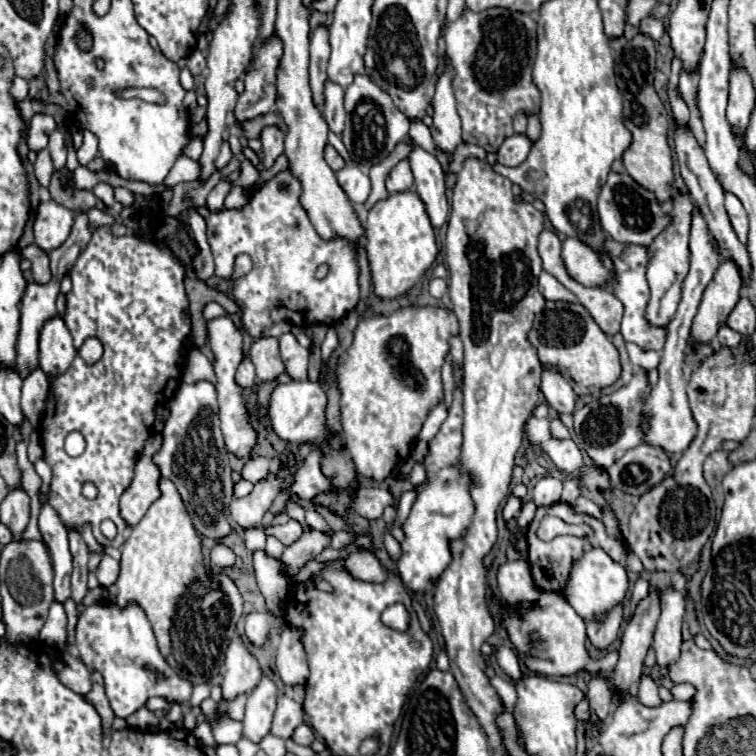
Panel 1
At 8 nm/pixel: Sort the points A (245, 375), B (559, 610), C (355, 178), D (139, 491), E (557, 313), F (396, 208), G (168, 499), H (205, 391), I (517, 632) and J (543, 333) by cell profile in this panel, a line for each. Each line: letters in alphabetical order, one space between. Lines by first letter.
A
B I
C
D
E J
F
G
H

